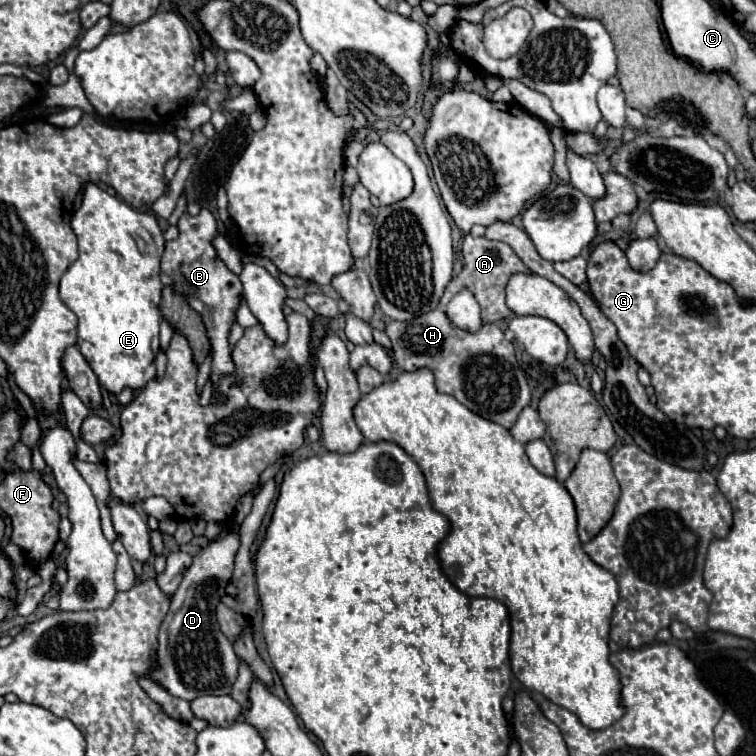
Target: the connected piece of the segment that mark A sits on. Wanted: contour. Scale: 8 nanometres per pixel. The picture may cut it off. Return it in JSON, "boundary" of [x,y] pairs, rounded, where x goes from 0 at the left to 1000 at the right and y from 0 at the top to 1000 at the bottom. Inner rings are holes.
{"boundary":[[[616,311],[614,313],[614,324],[611,324],[611,335],[614,335],[614,356],[601,369],[601,374],[595,374],[587,382],[587,390],[585,390],[582,401],[579,401],[579,406],[585,409],[601,388],[606,388],[611,380],[619,380],[627,388],[627,393],[635,401],[635,406],[638,406],[638,425],[640,427],[653,427],[653,425],[677,419],[677,411],[669,403],[672,369],[677,364],[683,364],[683,361],[701,361],[701,356],[688,345],[688,340],[677,332],[675,324],[653,321],[653,319],[646,319],[643,313],[627,316],[624,311]]]}

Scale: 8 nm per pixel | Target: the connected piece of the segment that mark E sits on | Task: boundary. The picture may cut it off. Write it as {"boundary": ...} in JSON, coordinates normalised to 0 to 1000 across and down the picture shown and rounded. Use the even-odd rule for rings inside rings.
{"boundary":[[[124,242],[111,247],[106,276],[93,292],[95,306],[103,313],[103,343],[87,356],[79,372],[79,396],[103,419],[103,462],[130,496],[132,509],[146,520],[159,520],[164,512],[188,515],[196,499],[206,496],[204,472],[212,459],[209,427],[212,427],[212,340],[217,335],[217,311],[201,282],[185,282],[161,263],[143,258]]]}

